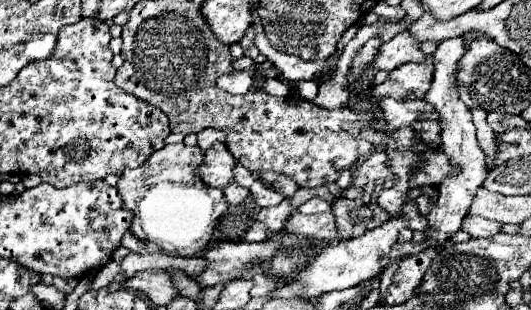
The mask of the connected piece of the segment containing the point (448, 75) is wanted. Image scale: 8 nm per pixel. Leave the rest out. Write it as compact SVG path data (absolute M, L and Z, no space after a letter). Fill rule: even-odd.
M461 37L455 39L445 39L439 43L437 51L433 53L433 61L435 61L435 73L433 73L433 83L425 95L425 101L431 103L435 107L435 111L439 113L439 121L441 121L441 139L443 139L443 153L451 159L453 165L459 165L461 169L447 177L441 185L439 185L439 199L435 203L435 207L431 209L426 216L429 227L425 231L426 238L420 243L395 243L395 247L391 249L391 253L387 257L383 257L381 265L383 269L395 261L397 257L405 257L423 251L425 247L442 248L447 239L455 231L461 229L461 221L467 215L467 209L475 197L477 187L485 181L487 171L485 171L485 153L481 151L477 137L475 137L475 125L471 121L471 109L459 99L459 91L455 91L455 71L459 71L459 59L465 53L465 43ZM425 245L425 247L423 247Z

